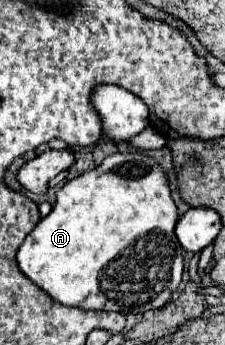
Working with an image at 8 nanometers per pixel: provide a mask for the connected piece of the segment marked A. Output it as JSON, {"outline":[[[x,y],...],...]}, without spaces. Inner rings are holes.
{"outline":[[[114,153],[108,155],[100,167],[82,173],[80,177],[68,181],[58,193],[56,193],[56,203],[52,207],[52,211],[38,221],[38,225],[28,233],[26,241],[20,245],[18,255],[16,255],[16,263],[18,269],[32,281],[36,283],[42,291],[46,291],[54,301],[68,305],[68,307],[78,307],[78,309],[92,309],[92,311],[116,311],[116,313],[124,313],[124,315],[138,315],[138,313],[146,313],[146,311],[158,311],[162,307],[166,307],[166,303],[170,301],[172,293],[178,289],[180,281],[182,281],[182,269],[184,269],[184,249],[178,243],[176,235],[174,235],[174,227],[178,221],[178,211],[174,205],[174,199],[170,197],[170,189],[168,189],[168,181],[166,175],[162,171],[162,167],[158,163],[150,165],[148,169],[144,167],[144,157],[138,153]]]}

